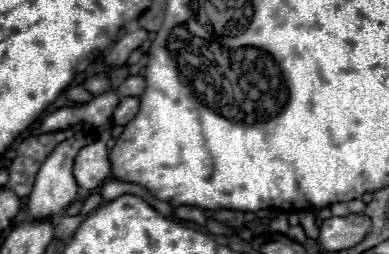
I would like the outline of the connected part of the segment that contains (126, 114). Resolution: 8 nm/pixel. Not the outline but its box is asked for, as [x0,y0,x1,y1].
[114,96,140,126]

